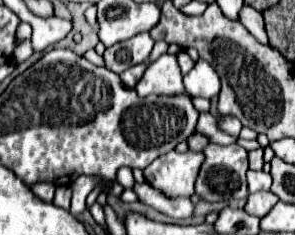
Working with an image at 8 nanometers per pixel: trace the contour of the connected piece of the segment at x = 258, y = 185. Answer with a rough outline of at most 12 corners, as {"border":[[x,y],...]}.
{"border":[[247,171],[249,193],[267,191],[271,175]]}

